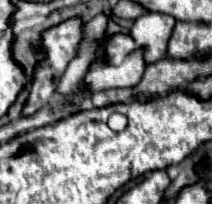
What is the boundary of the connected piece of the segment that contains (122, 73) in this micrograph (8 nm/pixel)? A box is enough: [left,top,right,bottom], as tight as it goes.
[83,48,147,92]

